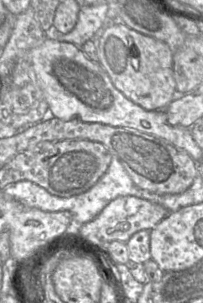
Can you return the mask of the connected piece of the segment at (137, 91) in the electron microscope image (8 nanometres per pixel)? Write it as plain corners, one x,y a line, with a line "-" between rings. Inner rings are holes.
121,22
107,24
96,37
96,42
98,63
116,89
145,110
166,109
176,92
173,49
166,43
132,30

